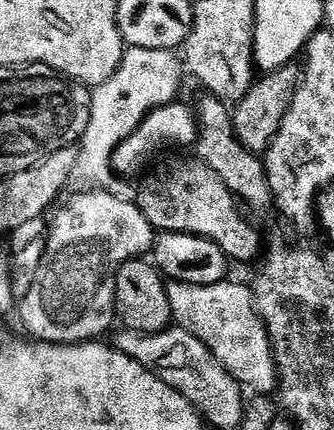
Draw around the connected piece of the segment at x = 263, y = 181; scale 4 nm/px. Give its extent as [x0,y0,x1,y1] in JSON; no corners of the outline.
[196,96,272,210]

